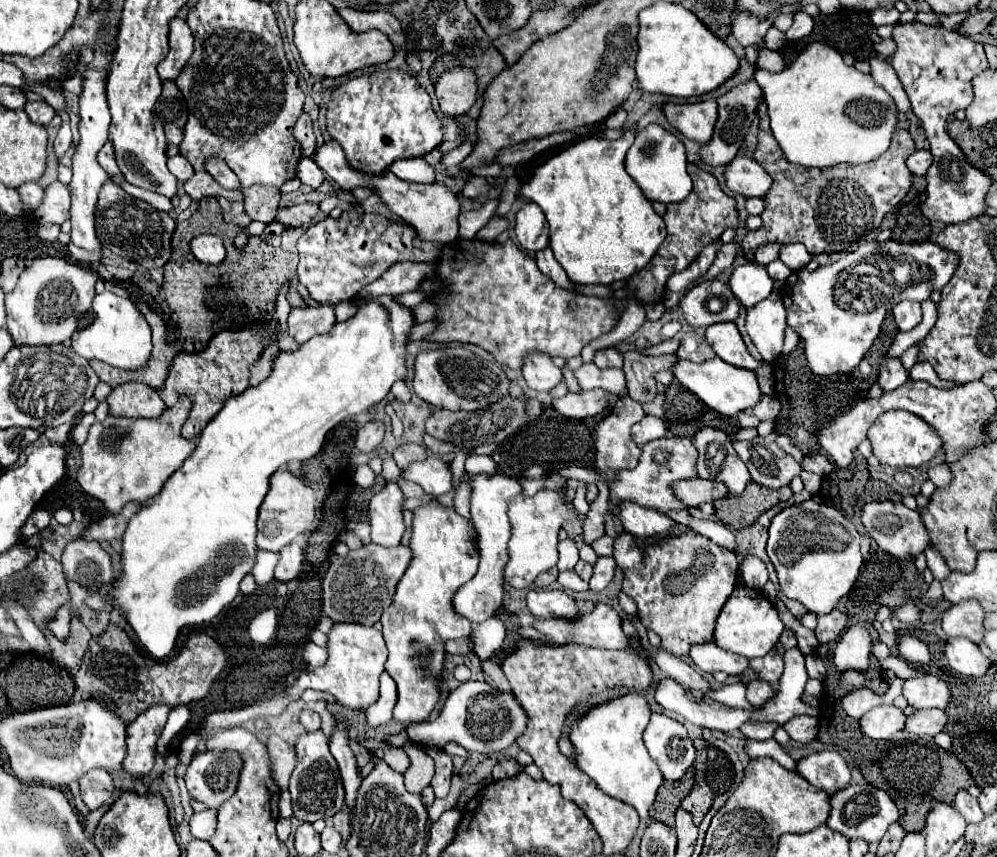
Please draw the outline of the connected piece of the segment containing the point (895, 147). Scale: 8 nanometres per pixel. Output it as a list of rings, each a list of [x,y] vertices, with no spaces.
[[[759,105],[759,145],[755,159],[771,175],[773,185],[765,195],[767,209],[763,211],[763,227],[749,231],[743,239],[743,249],[755,249],[761,243],[803,243],[811,255],[835,253],[875,231],[883,217],[907,195],[911,187],[911,171],[905,161],[915,151],[915,141],[907,129],[895,129],[889,149],[877,159],[861,165],[835,165],[829,169],[797,167],[785,159],[777,139],[773,139],[767,107]]]

